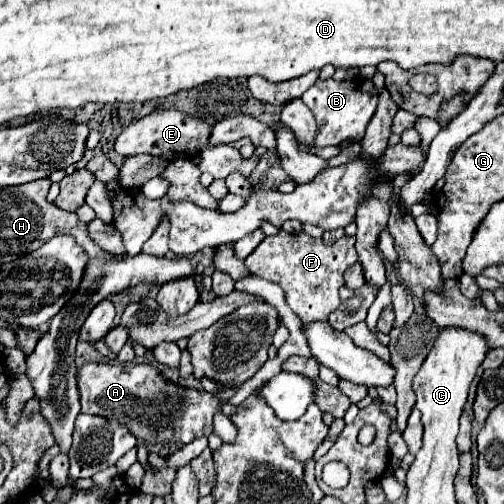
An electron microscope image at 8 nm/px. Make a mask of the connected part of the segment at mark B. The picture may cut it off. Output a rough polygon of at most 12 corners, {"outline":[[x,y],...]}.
{"outline":[[369,79],[321,81],[301,95],[317,147],[361,143],[379,91]]}

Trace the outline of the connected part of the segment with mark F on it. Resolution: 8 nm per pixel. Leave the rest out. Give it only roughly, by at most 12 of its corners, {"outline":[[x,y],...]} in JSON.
{"outline":[[265,237],[245,259],[303,323],[341,305],[355,237]]}

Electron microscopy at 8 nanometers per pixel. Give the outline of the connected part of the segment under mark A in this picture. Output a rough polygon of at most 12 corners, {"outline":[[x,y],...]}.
{"outline":[[85,363],[81,413],[149,445],[213,431],[217,395],[147,363]]}

